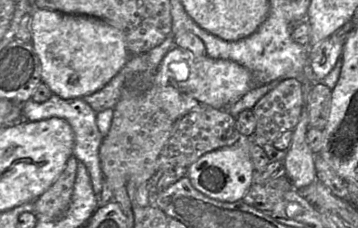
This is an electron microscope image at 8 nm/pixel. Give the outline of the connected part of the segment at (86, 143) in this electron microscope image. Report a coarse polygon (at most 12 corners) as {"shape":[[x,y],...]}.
{"shape":[[53,94],[22,104],[22,119],[61,118],[74,132],[73,155],[86,166],[99,196],[104,136],[97,112],[81,98]]}

